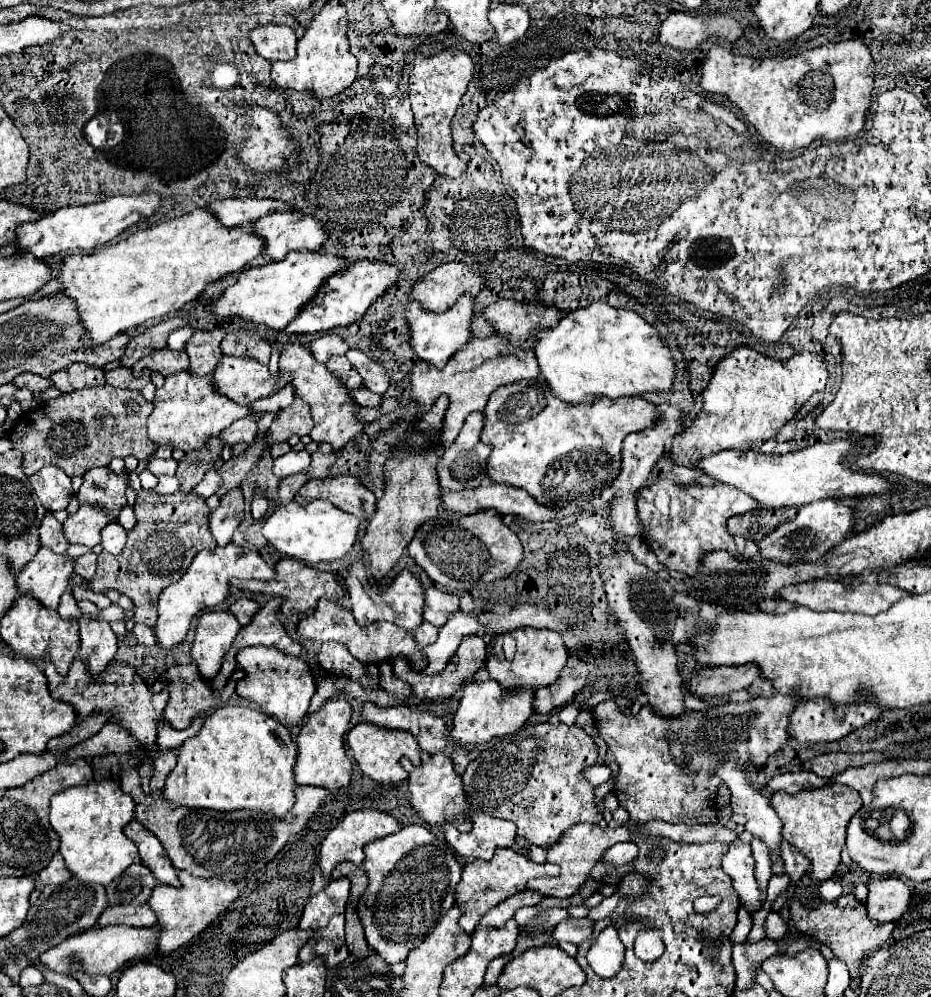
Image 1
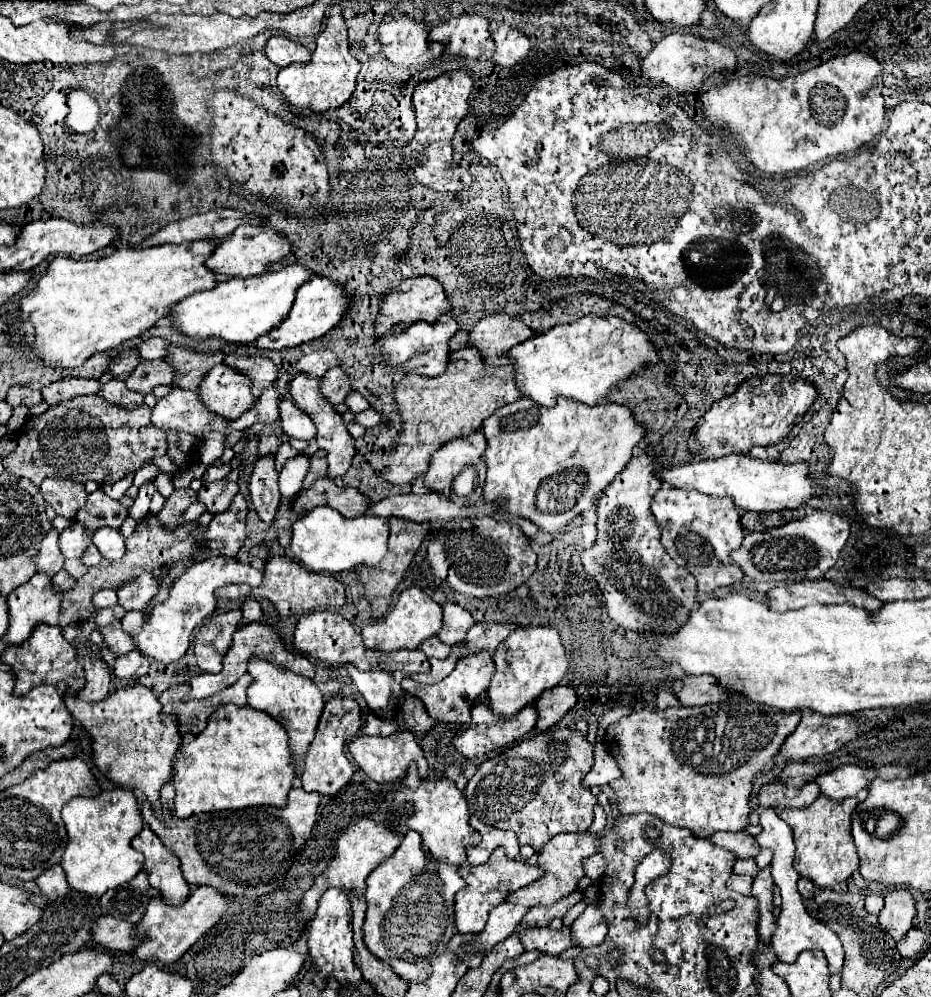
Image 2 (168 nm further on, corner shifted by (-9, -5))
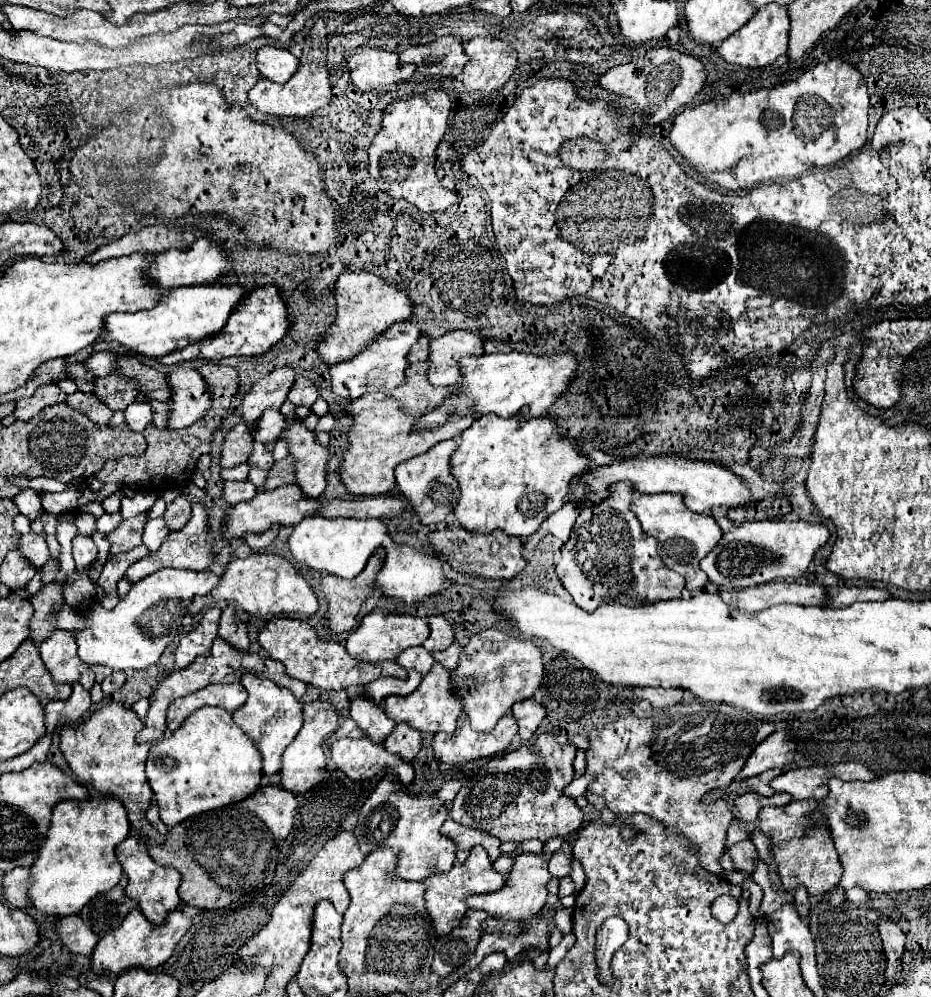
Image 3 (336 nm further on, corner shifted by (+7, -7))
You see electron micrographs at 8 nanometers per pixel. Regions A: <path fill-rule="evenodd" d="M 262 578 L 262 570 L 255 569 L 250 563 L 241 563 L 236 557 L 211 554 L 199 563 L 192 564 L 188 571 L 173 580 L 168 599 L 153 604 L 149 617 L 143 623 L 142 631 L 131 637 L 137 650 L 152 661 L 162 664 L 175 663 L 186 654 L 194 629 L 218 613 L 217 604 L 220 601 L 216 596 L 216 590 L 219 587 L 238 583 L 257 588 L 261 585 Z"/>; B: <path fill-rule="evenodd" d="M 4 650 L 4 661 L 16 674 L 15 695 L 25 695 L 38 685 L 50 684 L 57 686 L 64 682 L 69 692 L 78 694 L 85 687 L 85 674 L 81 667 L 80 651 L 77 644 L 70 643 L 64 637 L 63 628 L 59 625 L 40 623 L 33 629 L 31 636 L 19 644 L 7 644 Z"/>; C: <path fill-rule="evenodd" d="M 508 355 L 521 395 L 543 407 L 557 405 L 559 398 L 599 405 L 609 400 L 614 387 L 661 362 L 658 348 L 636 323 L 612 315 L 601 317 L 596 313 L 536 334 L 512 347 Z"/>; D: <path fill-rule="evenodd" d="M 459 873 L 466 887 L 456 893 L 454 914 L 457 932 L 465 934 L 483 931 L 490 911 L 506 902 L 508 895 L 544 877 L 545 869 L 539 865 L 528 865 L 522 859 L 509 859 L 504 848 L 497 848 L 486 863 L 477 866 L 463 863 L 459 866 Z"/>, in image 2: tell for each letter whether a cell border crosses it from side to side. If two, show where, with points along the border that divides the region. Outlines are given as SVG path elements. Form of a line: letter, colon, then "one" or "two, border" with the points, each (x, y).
A: one
B: one
C: one
D: one

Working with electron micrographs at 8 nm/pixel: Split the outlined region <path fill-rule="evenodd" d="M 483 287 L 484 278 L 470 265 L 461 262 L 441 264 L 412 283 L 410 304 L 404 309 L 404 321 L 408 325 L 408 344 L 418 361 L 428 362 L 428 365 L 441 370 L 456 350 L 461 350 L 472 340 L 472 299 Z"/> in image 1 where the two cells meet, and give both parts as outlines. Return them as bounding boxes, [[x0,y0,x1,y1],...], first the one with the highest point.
[[410,262,484,313],[404,296,472,370]]

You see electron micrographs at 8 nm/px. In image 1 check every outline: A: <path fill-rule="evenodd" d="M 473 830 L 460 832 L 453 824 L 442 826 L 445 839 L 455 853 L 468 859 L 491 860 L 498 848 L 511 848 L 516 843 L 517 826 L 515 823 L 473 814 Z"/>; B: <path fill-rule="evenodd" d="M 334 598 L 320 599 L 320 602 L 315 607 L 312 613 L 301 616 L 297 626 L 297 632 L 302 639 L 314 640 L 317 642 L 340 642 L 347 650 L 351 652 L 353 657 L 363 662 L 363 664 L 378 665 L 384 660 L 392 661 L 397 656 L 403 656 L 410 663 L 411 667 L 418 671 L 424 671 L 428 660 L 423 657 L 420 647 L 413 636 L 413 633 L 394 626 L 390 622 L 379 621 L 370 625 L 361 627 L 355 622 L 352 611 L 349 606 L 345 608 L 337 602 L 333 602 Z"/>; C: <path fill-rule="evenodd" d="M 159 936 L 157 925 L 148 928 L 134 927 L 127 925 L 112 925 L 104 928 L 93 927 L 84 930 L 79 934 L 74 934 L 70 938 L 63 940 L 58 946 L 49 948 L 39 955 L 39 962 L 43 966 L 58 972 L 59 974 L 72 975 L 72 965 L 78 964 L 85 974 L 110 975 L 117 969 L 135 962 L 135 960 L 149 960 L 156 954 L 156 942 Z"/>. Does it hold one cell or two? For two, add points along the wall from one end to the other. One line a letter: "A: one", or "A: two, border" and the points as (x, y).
A: one
B: one
C: one

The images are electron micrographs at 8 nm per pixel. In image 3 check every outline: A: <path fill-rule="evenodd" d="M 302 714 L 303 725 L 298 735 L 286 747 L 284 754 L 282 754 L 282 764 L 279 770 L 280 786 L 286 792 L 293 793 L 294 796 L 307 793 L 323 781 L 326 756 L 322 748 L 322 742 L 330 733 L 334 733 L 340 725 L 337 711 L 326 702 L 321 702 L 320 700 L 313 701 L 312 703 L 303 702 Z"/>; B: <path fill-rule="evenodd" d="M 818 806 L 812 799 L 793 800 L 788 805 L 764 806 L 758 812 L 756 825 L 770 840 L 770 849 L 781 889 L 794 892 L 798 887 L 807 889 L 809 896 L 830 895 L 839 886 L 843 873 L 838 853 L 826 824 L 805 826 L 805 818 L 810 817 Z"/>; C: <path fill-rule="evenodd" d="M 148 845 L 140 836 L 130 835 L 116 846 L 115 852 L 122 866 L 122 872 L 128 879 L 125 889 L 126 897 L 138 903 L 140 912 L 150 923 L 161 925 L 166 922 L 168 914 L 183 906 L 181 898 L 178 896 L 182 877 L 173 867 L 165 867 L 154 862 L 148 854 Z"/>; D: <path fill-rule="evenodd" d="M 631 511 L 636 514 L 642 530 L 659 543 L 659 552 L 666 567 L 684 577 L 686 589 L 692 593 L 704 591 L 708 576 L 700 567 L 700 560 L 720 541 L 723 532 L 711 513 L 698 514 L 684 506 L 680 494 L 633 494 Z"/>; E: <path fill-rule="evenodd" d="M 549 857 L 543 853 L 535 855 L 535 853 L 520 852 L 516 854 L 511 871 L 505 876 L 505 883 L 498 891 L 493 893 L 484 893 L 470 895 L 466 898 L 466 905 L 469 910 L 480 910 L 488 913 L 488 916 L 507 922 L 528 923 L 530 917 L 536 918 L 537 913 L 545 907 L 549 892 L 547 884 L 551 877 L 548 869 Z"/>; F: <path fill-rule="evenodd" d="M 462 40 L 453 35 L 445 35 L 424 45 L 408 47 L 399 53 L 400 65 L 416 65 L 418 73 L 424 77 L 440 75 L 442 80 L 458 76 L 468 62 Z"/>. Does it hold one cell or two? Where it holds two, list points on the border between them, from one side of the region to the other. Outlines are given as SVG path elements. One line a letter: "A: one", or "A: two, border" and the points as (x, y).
A: one
B: one
C: one
D: one
E: one
F: one

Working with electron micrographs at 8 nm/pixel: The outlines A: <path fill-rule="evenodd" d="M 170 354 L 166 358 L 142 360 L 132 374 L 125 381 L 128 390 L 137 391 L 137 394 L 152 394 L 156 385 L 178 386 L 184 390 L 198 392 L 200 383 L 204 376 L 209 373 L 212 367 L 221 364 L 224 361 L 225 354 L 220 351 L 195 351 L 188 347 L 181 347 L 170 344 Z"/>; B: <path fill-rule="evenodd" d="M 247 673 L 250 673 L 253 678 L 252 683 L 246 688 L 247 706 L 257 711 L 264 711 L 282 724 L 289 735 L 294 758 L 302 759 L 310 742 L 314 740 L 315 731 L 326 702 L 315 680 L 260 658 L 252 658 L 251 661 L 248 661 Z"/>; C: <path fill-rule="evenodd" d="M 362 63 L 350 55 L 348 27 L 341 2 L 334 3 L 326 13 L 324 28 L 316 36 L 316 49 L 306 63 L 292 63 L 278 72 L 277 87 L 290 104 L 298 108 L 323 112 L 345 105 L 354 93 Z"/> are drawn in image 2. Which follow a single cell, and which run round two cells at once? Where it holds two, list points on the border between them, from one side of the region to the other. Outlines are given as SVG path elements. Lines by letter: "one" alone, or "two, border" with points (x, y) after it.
A: two, border (165, 358), (173, 370), (173, 385)
B: one
C: one

